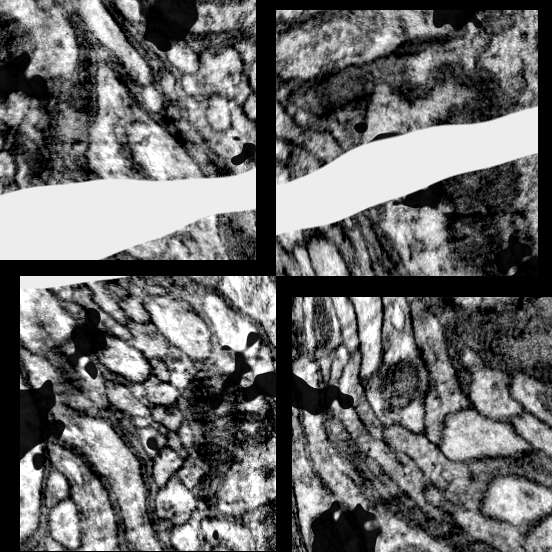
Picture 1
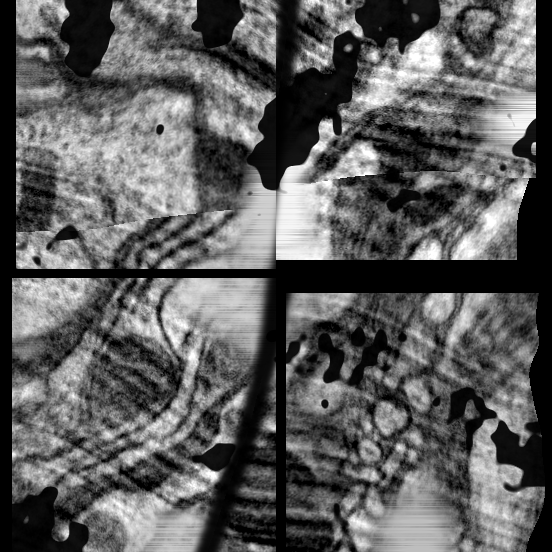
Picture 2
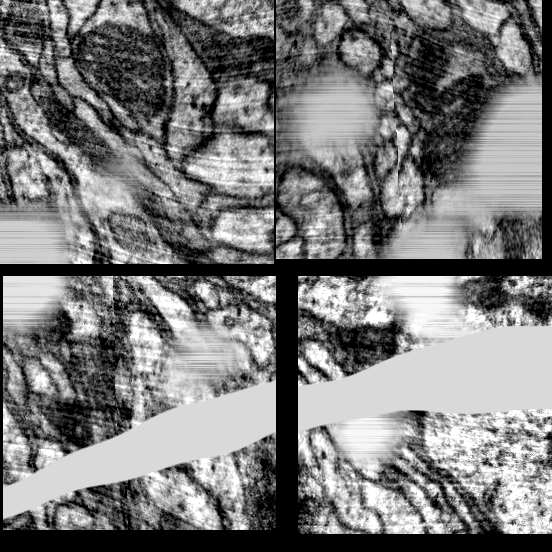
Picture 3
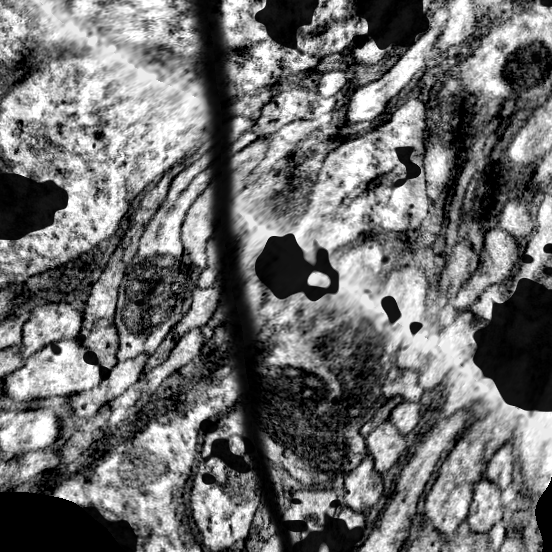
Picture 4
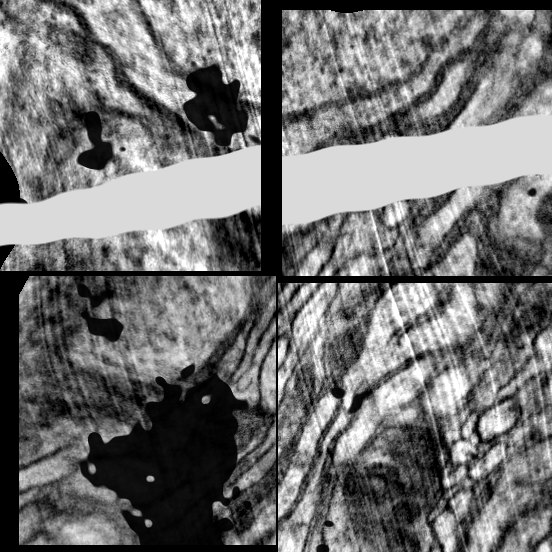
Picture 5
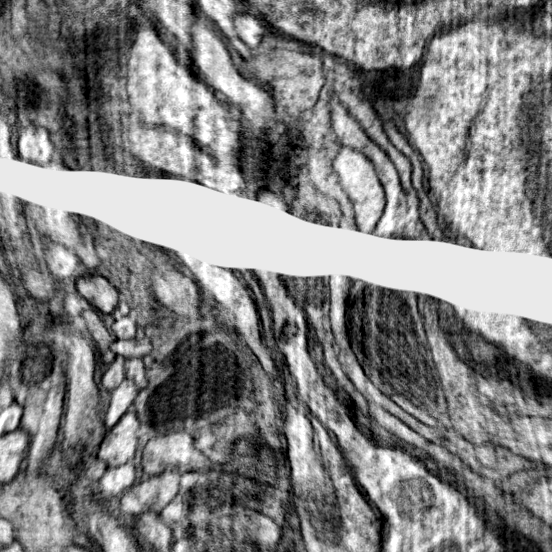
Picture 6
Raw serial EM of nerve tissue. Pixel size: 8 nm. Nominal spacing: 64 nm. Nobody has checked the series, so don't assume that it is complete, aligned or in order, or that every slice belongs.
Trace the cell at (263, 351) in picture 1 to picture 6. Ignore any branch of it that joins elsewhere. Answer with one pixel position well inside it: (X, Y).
(247, 323)

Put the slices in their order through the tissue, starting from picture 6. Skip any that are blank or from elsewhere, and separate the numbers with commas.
6, 2, 3, 4, 5, 1

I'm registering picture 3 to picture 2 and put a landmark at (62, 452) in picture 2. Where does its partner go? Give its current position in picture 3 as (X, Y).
(180, 171)

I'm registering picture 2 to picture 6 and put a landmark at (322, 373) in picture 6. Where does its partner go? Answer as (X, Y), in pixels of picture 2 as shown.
(196, 446)

